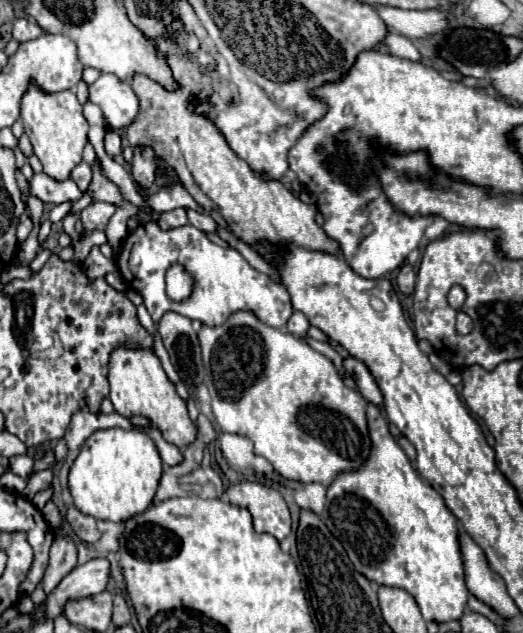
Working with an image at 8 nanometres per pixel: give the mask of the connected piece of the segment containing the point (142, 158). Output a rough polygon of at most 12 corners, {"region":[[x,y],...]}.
{"region":[[136,148],[132,178],[146,190],[156,180],[152,148]]}

